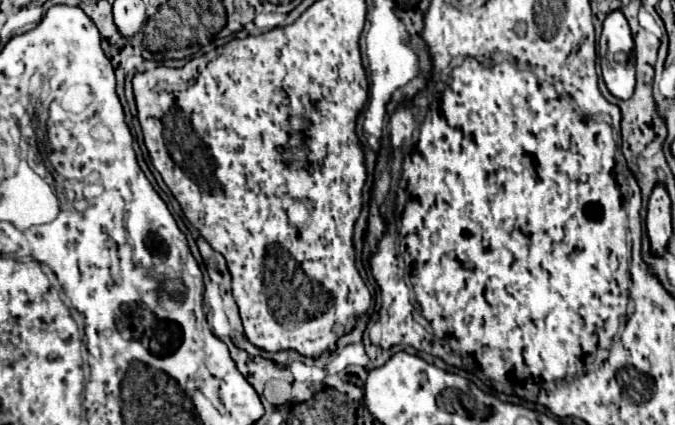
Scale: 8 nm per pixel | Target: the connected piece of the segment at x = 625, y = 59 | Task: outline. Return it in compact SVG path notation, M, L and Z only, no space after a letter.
M615 10L603 22L599 38L601 74L615 98L629 100L635 88L635 58L633 58L633 36L625 16Z

